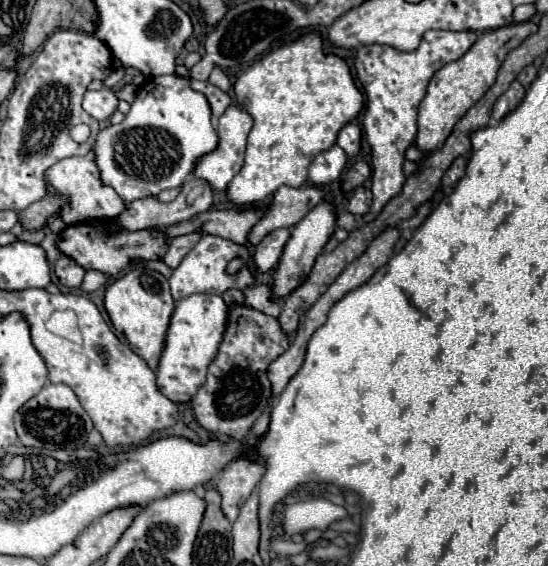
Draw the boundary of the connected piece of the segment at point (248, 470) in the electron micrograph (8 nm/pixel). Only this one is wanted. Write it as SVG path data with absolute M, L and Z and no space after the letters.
M239 456L223 468L223 476L217 482L217 490L223 496L223 502L221 502L223 512L231 522L237 520L241 504L259 484L265 470L267 470L265 464L261 464L249 456Z

